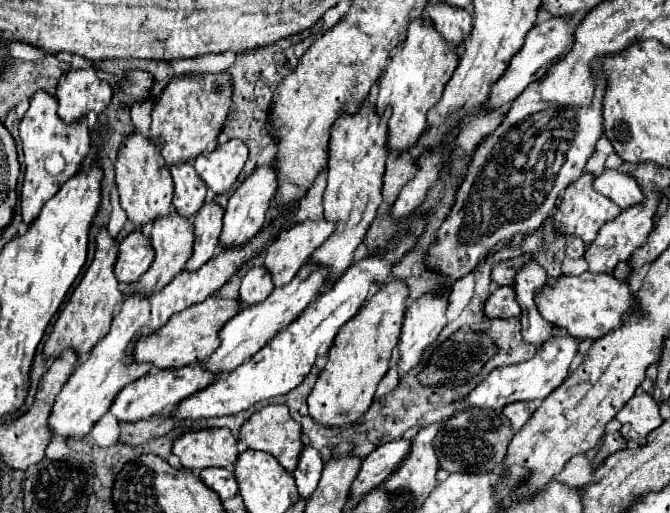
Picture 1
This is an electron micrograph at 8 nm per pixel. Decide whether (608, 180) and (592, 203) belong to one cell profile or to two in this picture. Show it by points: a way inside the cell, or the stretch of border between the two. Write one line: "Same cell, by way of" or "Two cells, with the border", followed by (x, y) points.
Two cells, with the border (595, 177), (592, 182), (593, 189), (597, 193), (609, 198), (609, 201), (614, 202), (621, 209)

